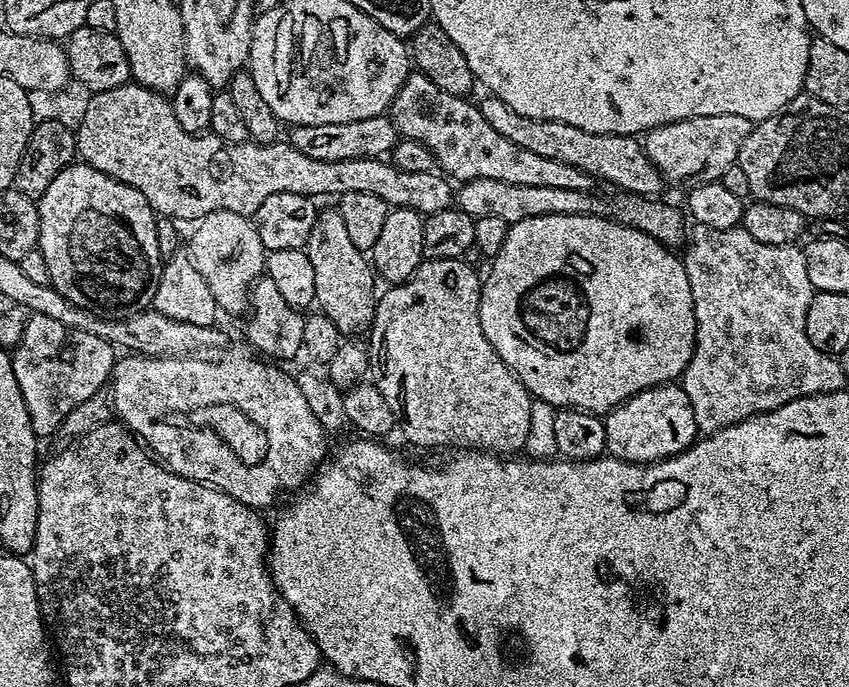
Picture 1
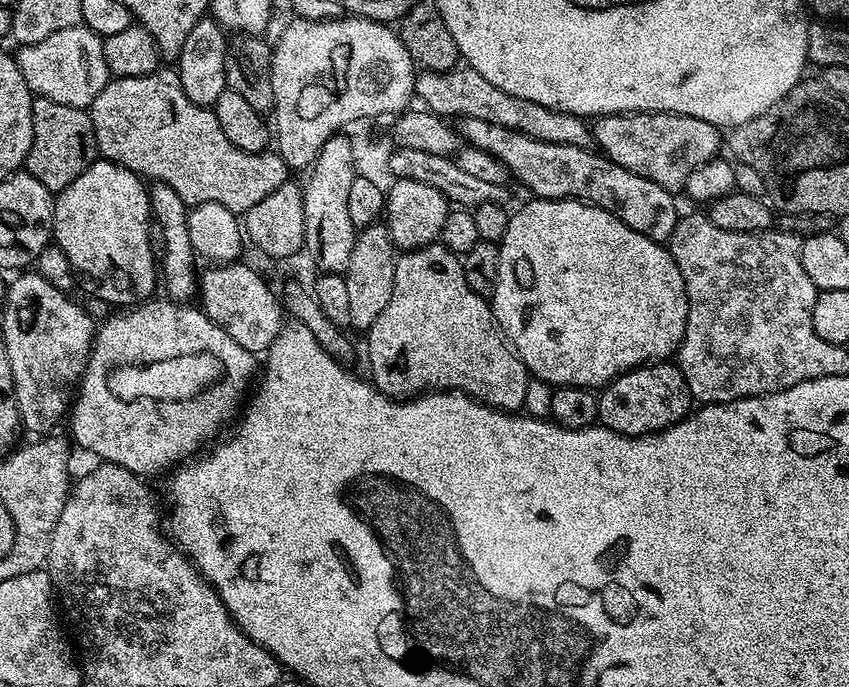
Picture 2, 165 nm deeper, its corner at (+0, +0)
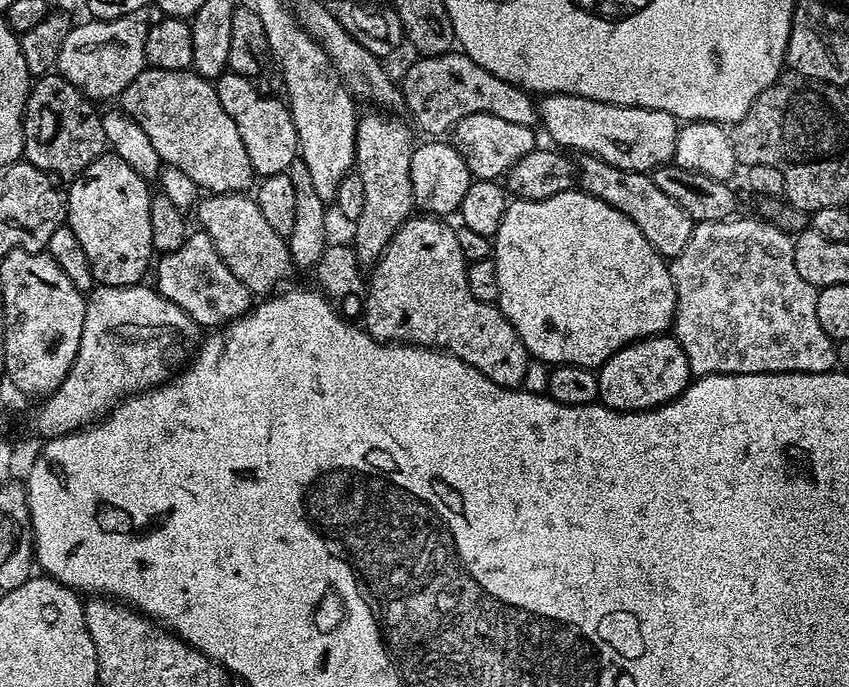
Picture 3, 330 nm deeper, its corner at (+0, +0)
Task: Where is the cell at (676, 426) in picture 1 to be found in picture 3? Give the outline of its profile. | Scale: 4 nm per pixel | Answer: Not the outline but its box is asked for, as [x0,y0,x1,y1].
[596,334,693,412]

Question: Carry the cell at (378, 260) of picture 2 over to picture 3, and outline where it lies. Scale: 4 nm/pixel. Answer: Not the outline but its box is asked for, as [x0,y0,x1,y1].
[350,110,416,266]

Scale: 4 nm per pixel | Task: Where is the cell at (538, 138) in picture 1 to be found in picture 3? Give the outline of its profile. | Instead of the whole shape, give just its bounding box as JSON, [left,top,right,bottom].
[402,50,538,138]

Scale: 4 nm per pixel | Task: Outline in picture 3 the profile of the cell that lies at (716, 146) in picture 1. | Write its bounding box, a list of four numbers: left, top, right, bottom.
[538,92,678,174]

